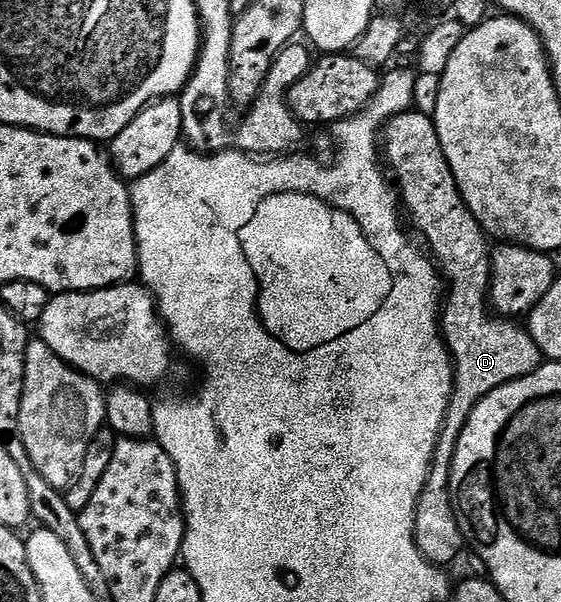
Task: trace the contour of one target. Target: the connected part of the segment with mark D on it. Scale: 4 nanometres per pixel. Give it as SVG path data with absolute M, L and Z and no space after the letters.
M416 113L397 114L388 119L382 130L383 141L384 138L388 141L383 143L382 154L386 166L388 162L387 169L396 170L394 182L407 221L409 218L413 228L428 241L427 249L431 257L441 275L450 283L442 302L440 333L444 335L444 342L452 356L452 395L432 457L428 482L424 485L416 509L417 548L427 562L448 568L456 558L452 551L452 538L461 537L460 525L452 511L450 468L462 428L466 428L466 420L470 420L472 409L483 398L490 396L490 392L539 370L542 355L538 344L534 344L519 321L497 316L490 309L492 250L484 243L486 231L462 200L462 192L456 186L454 172L450 172L446 152L442 152L442 140L438 140L435 121L429 115L427 118L424 114Z

